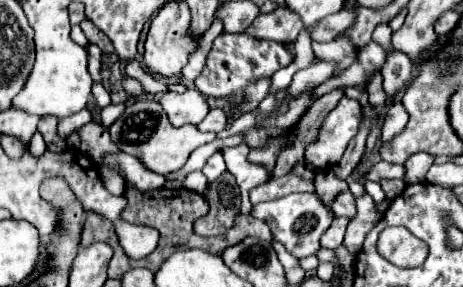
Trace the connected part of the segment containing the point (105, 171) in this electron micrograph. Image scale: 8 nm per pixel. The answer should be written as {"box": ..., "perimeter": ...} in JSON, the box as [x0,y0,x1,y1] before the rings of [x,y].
{"box":[100,167,124,195],"perimeter":[[[100,167],[100,175],[102,175],[102,181],[104,181],[104,187],[114,193],[114,195],[122,195],[124,193],[124,179],[114,173],[110,167]]]}

